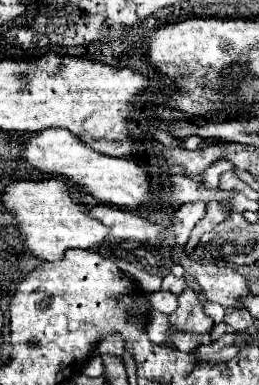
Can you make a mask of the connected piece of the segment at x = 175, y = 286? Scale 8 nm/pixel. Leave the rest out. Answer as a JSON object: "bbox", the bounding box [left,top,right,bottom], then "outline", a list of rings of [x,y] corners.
{"bbox":[161,273,186,295],"outline":[[[172,273],[162,280],[161,290],[170,291],[179,295],[182,289],[186,289],[186,279],[184,277],[174,277]]]}

